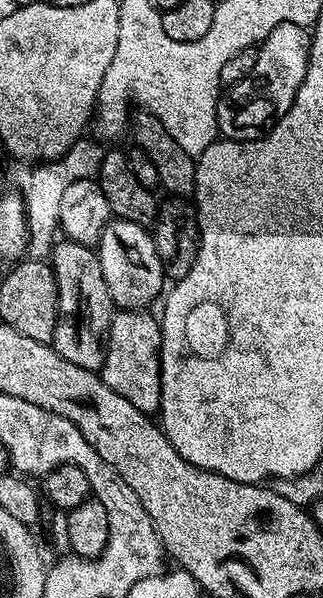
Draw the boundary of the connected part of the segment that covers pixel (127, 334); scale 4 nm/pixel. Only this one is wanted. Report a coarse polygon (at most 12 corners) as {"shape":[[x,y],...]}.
{"shape":[[112,315],[99,370],[149,416],[160,409],[160,319]]}

